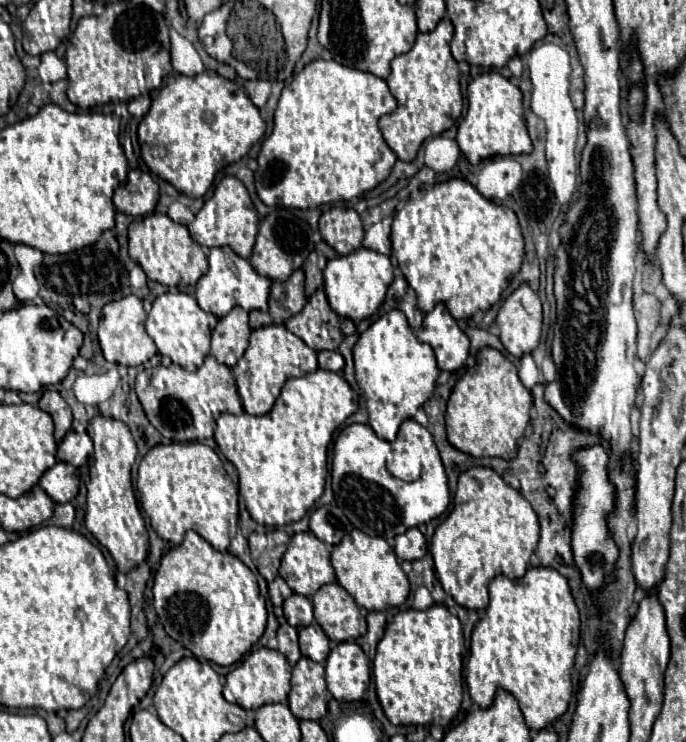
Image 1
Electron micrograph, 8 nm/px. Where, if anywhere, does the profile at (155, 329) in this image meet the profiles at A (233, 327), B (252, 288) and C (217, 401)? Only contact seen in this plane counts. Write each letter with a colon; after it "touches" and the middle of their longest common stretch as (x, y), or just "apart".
A: touches (211, 335)
B: touches (203, 309)
C: touches (188, 369)

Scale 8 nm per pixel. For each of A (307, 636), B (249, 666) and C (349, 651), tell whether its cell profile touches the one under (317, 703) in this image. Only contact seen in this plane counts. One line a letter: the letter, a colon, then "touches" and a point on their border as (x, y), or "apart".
A: touches (313, 659)
B: touches (290, 683)
C: touches (325, 681)

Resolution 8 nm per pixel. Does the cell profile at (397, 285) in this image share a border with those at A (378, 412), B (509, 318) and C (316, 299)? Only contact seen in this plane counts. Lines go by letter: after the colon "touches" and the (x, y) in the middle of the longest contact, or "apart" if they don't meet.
A: touches (405, 318)
B: apart
C: apart

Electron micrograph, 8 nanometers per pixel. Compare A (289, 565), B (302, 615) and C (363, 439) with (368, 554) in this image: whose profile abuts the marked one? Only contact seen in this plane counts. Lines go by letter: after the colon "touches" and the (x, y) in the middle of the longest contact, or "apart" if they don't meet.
A: touches (331, 564)
B: apart
C: touches (373, 535)

